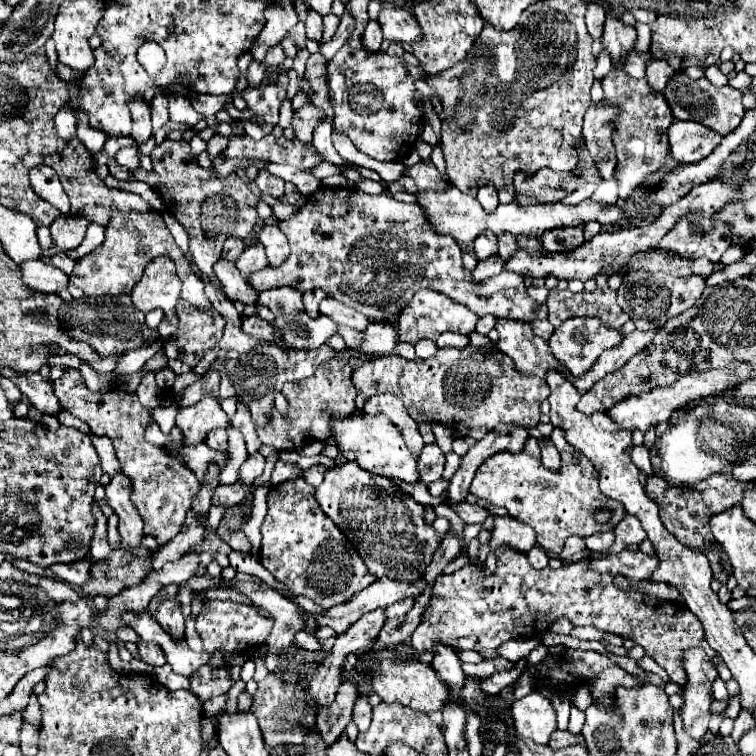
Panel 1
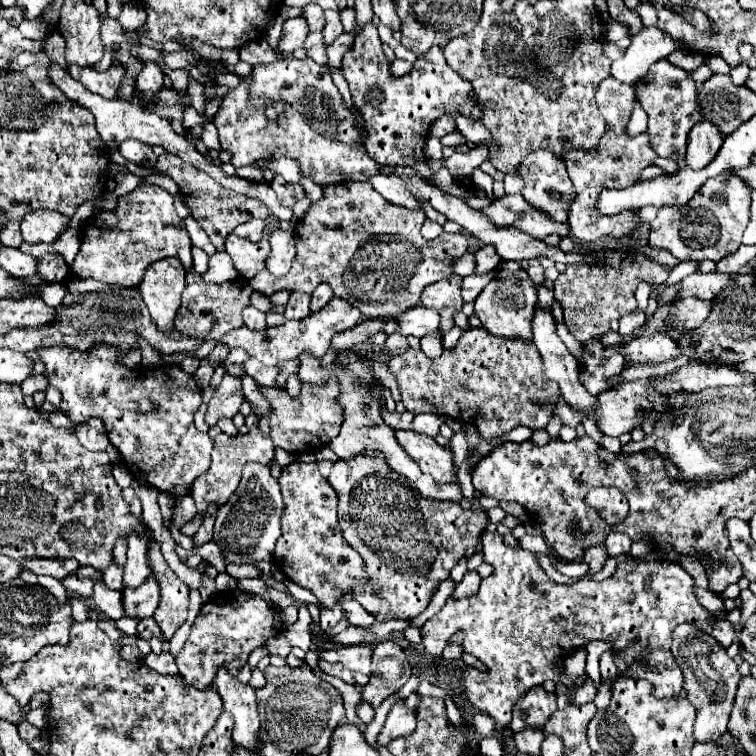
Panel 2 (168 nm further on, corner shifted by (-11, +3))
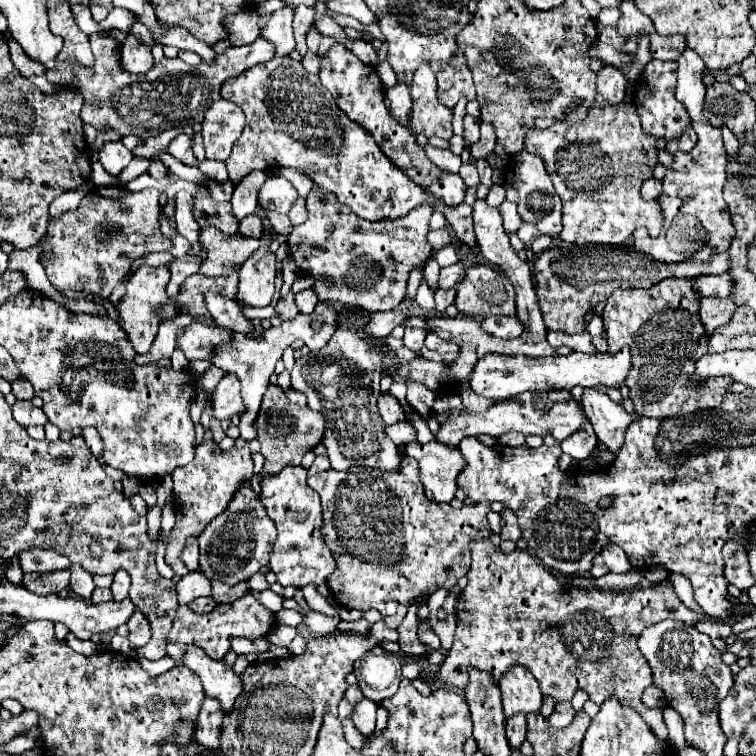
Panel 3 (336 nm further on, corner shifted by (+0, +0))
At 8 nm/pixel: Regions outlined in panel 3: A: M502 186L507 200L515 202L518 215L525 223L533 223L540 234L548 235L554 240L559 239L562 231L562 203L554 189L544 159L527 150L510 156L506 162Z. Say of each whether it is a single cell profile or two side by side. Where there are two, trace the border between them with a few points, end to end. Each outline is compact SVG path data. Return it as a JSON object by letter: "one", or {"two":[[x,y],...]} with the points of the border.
{"A":"one"}

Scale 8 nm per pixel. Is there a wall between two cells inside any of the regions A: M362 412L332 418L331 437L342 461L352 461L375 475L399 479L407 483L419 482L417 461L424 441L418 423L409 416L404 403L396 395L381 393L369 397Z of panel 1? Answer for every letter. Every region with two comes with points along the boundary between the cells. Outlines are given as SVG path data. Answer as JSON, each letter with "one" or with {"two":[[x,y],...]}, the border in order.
{"A":{"two":[[362,412],[384,414],[400,433],[405,445],[417,458]]}}

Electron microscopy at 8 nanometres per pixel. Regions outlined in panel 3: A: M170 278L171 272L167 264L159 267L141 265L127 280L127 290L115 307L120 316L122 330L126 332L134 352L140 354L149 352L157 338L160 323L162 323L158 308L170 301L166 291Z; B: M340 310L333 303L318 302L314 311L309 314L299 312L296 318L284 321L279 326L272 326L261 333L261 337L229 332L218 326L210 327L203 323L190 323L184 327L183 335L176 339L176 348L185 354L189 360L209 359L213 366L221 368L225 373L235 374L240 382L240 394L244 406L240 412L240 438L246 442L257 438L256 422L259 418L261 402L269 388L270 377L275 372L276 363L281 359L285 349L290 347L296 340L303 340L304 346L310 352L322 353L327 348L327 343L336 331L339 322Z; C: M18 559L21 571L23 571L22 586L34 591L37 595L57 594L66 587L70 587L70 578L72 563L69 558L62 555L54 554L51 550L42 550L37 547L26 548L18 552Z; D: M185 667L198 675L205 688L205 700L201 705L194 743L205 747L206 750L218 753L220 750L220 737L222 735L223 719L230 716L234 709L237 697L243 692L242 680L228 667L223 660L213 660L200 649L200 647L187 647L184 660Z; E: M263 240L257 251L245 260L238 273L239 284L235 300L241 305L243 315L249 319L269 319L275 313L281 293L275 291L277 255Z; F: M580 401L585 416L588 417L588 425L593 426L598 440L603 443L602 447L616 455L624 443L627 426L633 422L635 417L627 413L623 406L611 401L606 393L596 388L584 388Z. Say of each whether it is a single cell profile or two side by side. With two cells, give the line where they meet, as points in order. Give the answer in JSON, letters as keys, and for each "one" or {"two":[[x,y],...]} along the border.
{"A":"one","B":{"two":[[230,332],[227,339],[218,343],[209,352],[210,359]]},"C":{"two":[[69,568],[61,568],[47,573],[23,574]]},"D":{"two":[[206,696],[212,697],[220,705],[222,712],[226,716]]},"E":{"two":[[275,291],[271,301],[265,306],[241,305]]},"F":"one"}

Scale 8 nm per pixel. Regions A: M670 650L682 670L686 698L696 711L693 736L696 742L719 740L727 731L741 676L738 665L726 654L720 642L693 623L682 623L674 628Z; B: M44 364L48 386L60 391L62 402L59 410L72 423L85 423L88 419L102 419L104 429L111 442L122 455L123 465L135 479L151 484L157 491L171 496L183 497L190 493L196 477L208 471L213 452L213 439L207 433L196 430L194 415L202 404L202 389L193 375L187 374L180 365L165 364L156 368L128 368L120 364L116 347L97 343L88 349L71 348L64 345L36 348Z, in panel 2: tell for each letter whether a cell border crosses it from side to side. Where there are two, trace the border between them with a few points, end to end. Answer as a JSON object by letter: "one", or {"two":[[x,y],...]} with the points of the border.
{"A":"one","B":"one"}

